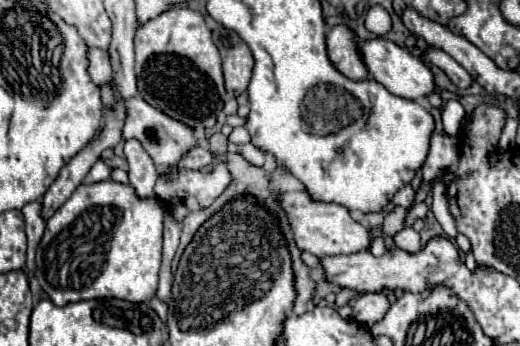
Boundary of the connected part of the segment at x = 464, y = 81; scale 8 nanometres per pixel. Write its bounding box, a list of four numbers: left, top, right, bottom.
[423,49,473,89]

